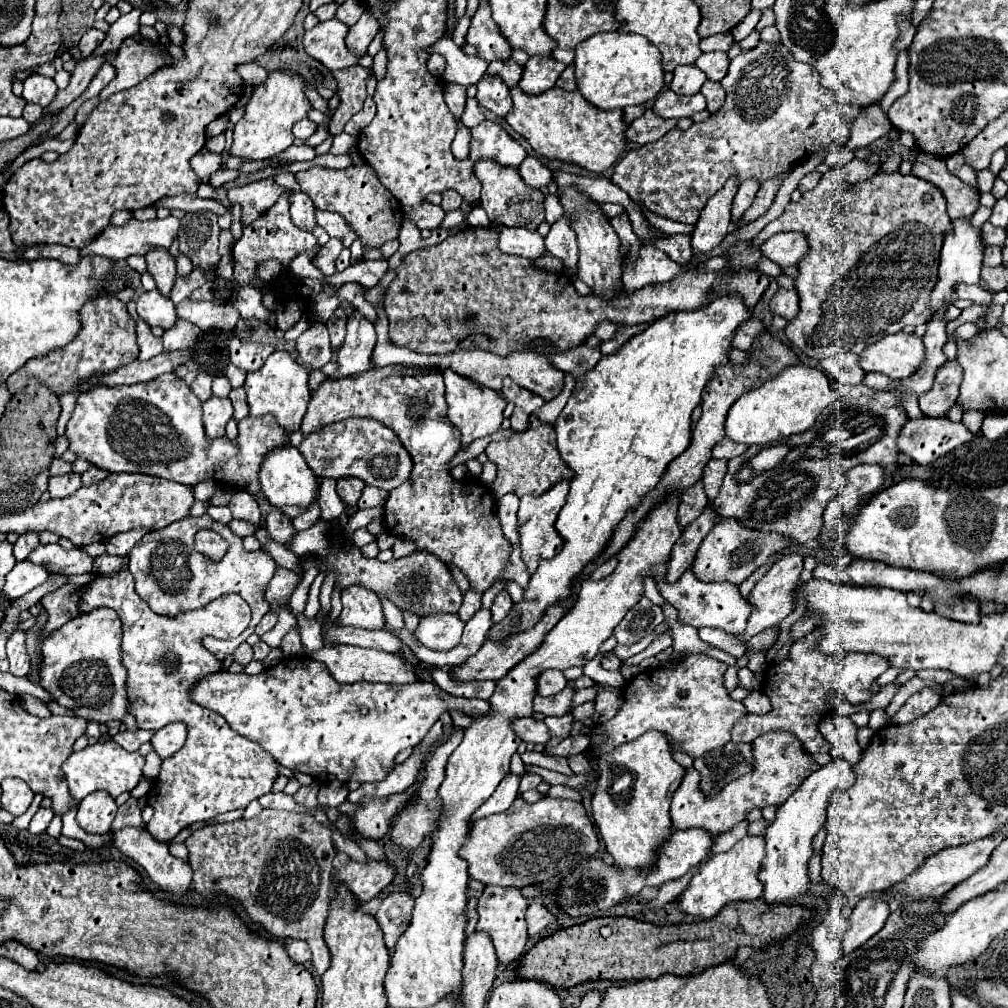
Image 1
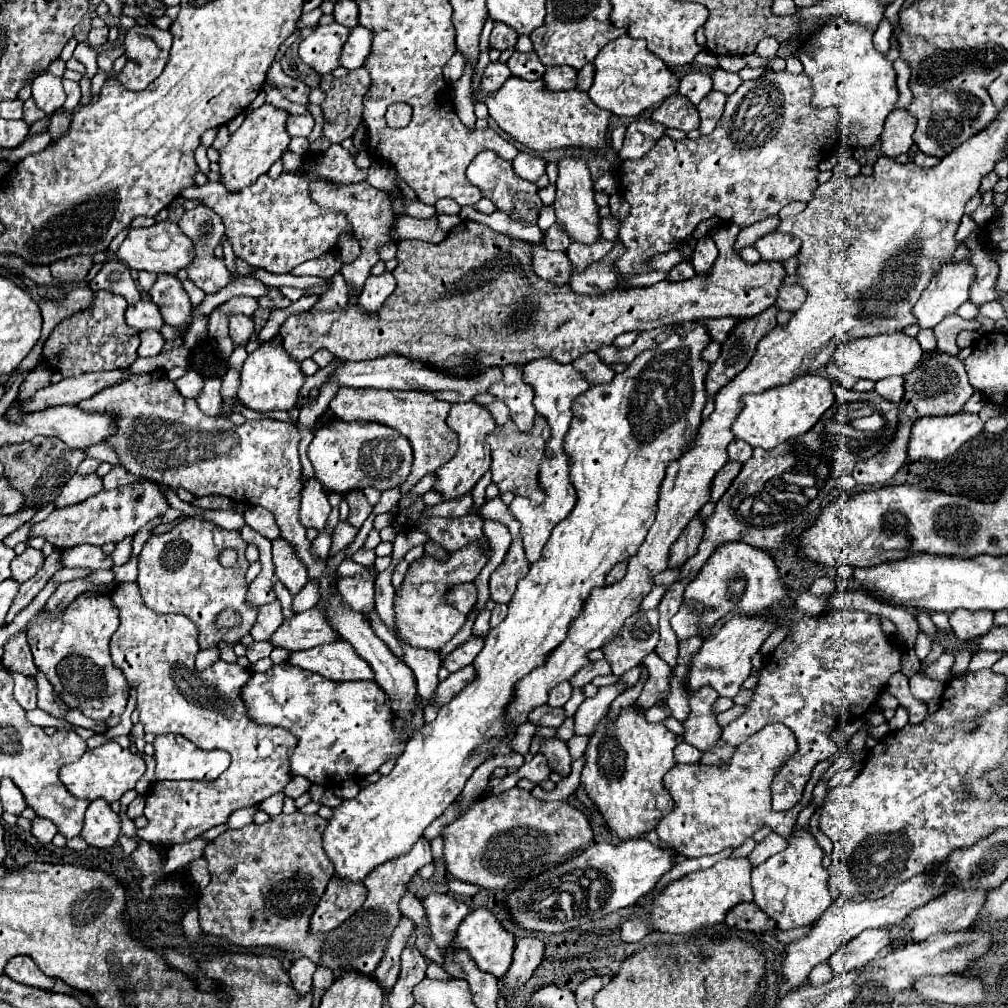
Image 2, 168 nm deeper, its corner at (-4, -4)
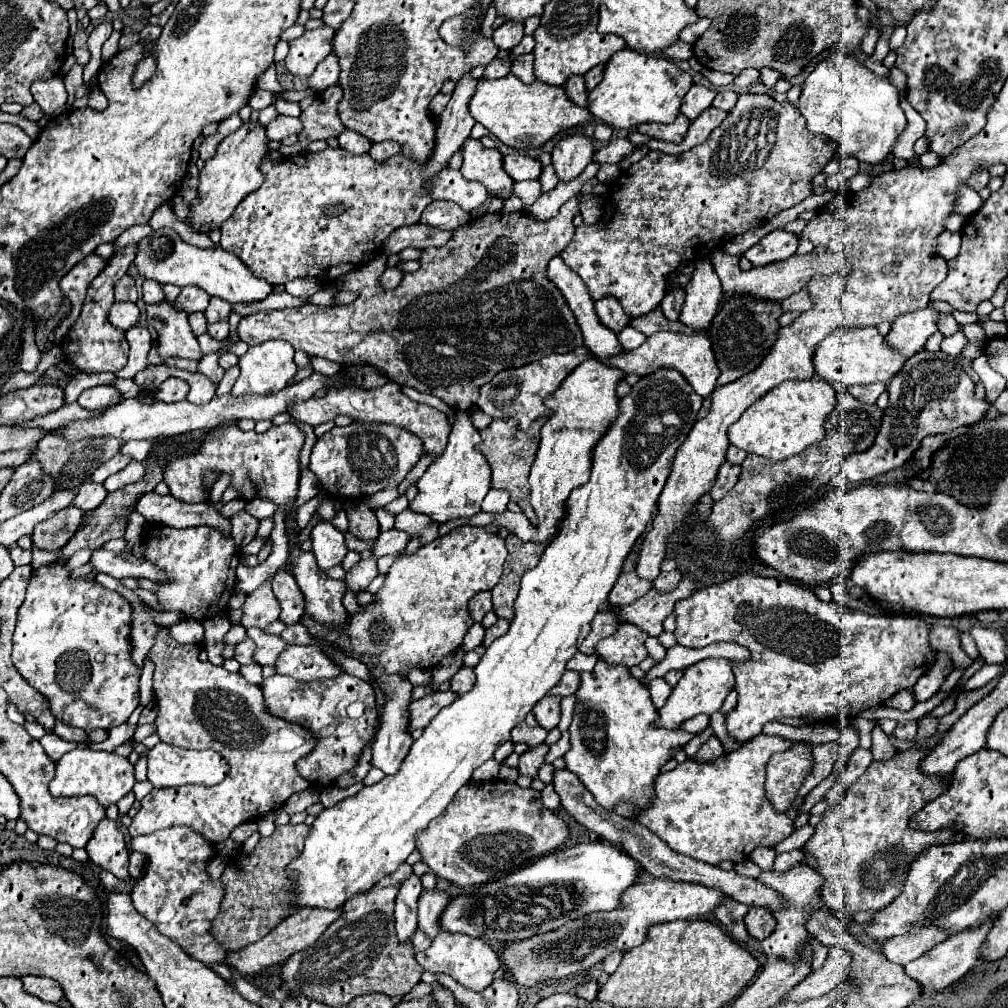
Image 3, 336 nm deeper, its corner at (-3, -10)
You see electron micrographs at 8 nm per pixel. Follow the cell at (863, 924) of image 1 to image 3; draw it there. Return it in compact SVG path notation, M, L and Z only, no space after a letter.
M829 948L829 956L823 964L823 968L809 972L805 980L801 980L795 988L791 988L783 1000L791 1002L803 1002L809 998L825 996L827 992L835 990L849 974L851 970L851 956L843 948Z

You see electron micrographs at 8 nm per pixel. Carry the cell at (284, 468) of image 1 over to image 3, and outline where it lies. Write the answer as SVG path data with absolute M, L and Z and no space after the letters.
M321 520L311 532L311 540L313 540L311 552L321 570L329 570L343 562L347 554L347 546L343 534L335 526Z

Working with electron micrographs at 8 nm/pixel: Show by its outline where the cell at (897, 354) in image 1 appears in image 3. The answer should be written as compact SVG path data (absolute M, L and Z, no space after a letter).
M857 326L857 328L839 328L831 332L823 342L815 346L813 352L813 366L815 374L829 382L829 384L841 384L843 388L855 386L855 384L871 384L871 382L883 382L889 384L889 380L895 376L897 370L905 360L897 356L885 342L883 336L877 332L875 326Z

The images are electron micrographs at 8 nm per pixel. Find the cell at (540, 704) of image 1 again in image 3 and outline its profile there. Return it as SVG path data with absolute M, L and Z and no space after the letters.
M533 714L525 716L525 720L521 724L517 724L517 728L513 728L513 732L511 732L511 740L513 742L525 742L527 746L539 746L539 744L543 744L545 736L547 736L545 728L541 730L541 726L537 724L537 720L535 720Z

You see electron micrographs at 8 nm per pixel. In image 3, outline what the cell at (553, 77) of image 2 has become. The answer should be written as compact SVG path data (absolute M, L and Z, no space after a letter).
M571 76L571 78L565 82L563 88L565 88L565 92L567 92L567 96L571 98L573 104L587 108L587 96L589 96L589 92L587 92L587 88L585 88L583 76Z

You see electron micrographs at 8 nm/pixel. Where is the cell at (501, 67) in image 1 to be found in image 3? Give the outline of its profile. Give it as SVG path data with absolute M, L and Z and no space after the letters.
M521 54L521 56L517 56L515 60L513 60L513 68L511 68L511 72L519 78L519 80L523 80L525 84L529 84L529 82L533 82L535 80L535 74L533 74L533 54Z

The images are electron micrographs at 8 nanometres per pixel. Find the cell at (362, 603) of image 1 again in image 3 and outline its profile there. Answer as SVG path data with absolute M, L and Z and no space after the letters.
M371 556L367 560L359 560L345 576L347 588L351 588L355 594L361 592L373 578L377 576L377 558Z

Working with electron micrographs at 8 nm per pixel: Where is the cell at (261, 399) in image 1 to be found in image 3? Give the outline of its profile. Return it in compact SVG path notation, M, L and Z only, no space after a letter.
M269 340L251 346L239 358L239 378L235 380L231 394L265 394L285 388L287 380L295 372L293 346L283 340Z

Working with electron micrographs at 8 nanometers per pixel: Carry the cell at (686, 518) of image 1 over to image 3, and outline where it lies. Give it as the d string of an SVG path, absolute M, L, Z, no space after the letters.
M679 570L661 572L661 574L657 576L657 580L653 580L653 588L655 588L655 590L659 590L659 592L671 592L671 590L675 590L675 588L677 588L679 580L681 580Z

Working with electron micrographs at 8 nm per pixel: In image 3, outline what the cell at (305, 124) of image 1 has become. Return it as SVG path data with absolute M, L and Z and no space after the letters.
M277 116L275 120L271 120L265 126L265 134L269 136L269 140L281 140L295 132L301 132L301 122L297 118L289 118L289 116Z

